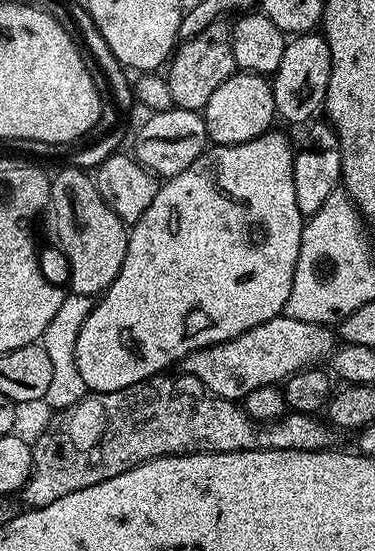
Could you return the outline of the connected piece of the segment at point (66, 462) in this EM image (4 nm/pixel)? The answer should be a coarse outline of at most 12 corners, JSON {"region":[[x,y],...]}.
{"region":[[164,375],[89,392],[32,441],[26,509],[160,456],[319,452],[324,419],[256,423]]}

